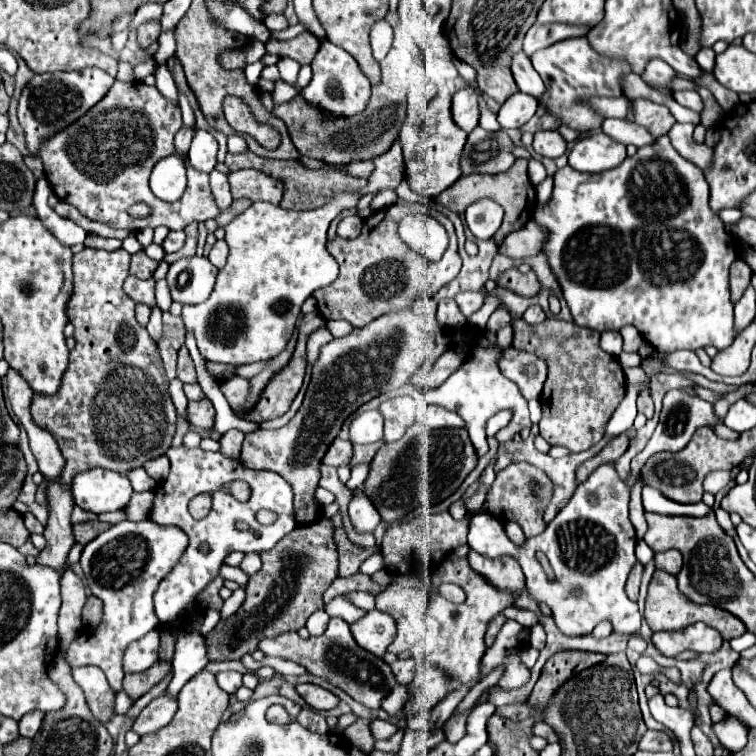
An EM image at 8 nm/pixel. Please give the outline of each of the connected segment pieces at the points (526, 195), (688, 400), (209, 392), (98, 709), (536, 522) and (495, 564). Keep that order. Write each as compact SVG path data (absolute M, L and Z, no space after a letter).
M518 158L514 162L514 166L510 170L506 170L506 172L502 172L502 174L494 174L494 176L482 176L482 174L462 176L462 178L458 178L458 182L454 182L454 186L446 188L434 200L438 204L446 206L452 212L458 212L458 214L464 214L467 207L474 203L474 200L480 200L480 198L492 198L494 202L498 202L504 208L502 224L493 236L497 246L499 246L508 232L520 230L520 220L522 220L522 226L526 226L526 222L530 222L532 212L534 212L534 204L536 204L534 194L536 194L534 186L532 186L532 182L528 180L528 174L526 174L526 160Z
M684 388L680 390L668 390L662 402L662 412L660 412L660 422L650 438L650 442L646 444L646 448L640 452L646 456L646 460L656 454L656 452L678 452L682 450L690 438L694 436L694 432L700 426L714 426L714 422L722 422L722 418L714 412L714 406L706 400L702 400L700 396L688 394Z
M192 334L186 336L186 348L190 350L190 356L192 356L192 360L194 360L194 364L196 364L196 370L198 370L198 384L202 386L204 394L212 400L212 404L214 404L214 408L216 408L214 430L220 432L220 434L224 434L224 432L228 432L228 430L238 429L244 432L244 434L248 434L258 429L259 424L251 421L247 422L244 418L239 418L232 412L232 408L228 406L224 394L222 394L220 388L214 384L212 376L206 374L204 364L202 364L202 356L200 356L200 352L198 352L198 348L196 348L196 342L194 342L194 336L192 336Z
M96 666L86 668L72 668L74 682L82 688L86 696L86 704L96 720L106 724L114 718L114 690L110 690L110 684L106 682L106 676Z
M514 462L496 474L496 480L486 496L484 510L488 514L496 514L496 518L500 518L502 522L516 520L526 536L534 536L540 534L546 526L544 510L552 498L552 492L554 492L554 484L550 482L550 478L546 478L544 470L538 470L536 466L530 466L526 462Z
M474 550L468 554L468 562L472 570L476 570L480 576L484 576L492 586L498 590L510 592L514 598L518 598L524 590L524 574L514 558L486 558L478 556Z

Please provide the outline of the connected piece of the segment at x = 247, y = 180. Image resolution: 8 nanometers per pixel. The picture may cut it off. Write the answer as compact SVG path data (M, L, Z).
M252 168L230 172L228 182L234 198L264 200L264 202L278 205L284 192L284 185L280 180L274 180L268 174Z

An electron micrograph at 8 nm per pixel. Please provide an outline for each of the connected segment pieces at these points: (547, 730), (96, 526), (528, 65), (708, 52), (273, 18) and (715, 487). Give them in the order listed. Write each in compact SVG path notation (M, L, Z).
M536 722L536 724L532 726L532 734L534 734L534 736L542 736L542 738L546 738L548 742L558 742L556 732L554 732L546 722Z
M100 520L76 524L76 526L74 526L74 536L76 536L76 542L78 542L78 544L88 544L92 538L96 538L100 532L104 532L104 530L106 530L106 526L110 528L110 524L100 522Z
M524 52L514 54L514 58L512 58L512 74L514 74L514 80L516 80L518 88L520 88L520 92L530 94L534 98L544 94L544 90L546 90L544 88L544 80L534 70L530 58Z
M702 48L698 54L696 54L696 62L702 66L702 70L710 72L710 68L714 66L714 50L712 48Z
M270 14L264 18L264 24L268 30L286 30L290 26L284 14Z
M722 470L722 472L710 472L706 476L706 480L704 480L704 490L716 494L718 490L726 488L728 484L732 484L732 472L726 472L726 470Z

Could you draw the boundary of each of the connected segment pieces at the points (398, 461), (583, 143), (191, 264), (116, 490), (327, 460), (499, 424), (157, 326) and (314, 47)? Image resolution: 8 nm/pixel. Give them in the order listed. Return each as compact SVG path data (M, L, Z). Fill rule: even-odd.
M410 430L404 438L380 446L380 450L374 456L370 474L364 482L364 490L360 494L374 502L384 522L392 524L418 508L420 502L418 502L416 486L418 486L418 440L416 434Z
M604 132L580 138L568 154L568 166L578 172L604 172L616 168L626 158L626 146L614 142Z
M192 256L174 262L166 274L172 300L180 304L204 302L212 292L216 274L218 268L204 256Z
M92 468L74 476L72 496L82 510L102 514L126 508L132 496L130 480L118 472Z
M336 438L330 448L326 450L326 456L324 456L324 464L330 464L330 466L342 466L342 464L348 464L352 458L352 444L348 440L340 440Z
M508 409L494 414L494 416L486 422L486 436L488 436L488 438L494 438L496 432L498 432L500 428L504 428L504 426L510 422L510 418L512 418L512 412Z
M152 306L152 314L150 314L150 322L148 322L148 334L154 338L154 342L158 342L160 334L162 334L162 310L158 306Z
M302 32L292 40L268 40L264 46L266 46L268 54L276 54L282 58L288 56L288 58L294 58L296 62L304 65L311 64L318 52L320 40L316 36L312 36L310 32Z

